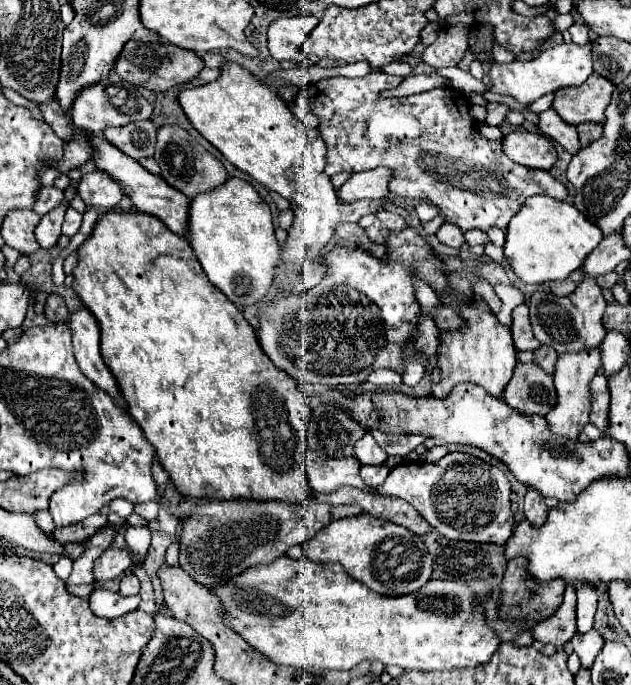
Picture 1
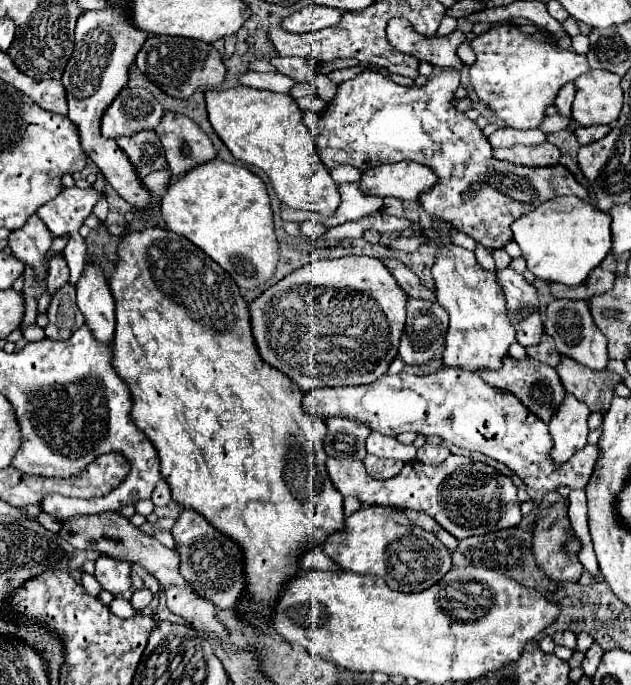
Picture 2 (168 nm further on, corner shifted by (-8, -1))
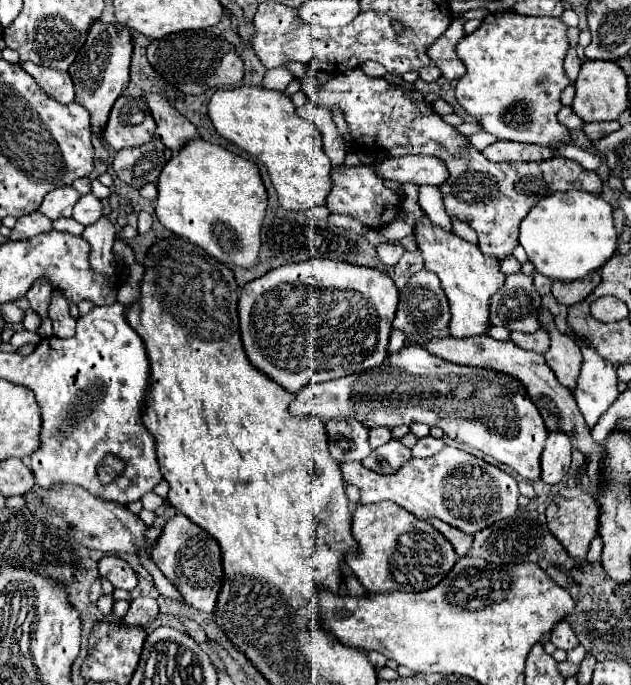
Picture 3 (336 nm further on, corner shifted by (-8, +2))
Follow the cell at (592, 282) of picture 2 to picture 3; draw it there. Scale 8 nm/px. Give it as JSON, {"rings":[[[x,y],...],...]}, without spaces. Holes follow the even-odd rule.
{"rings":[[[595,270],[595,272],[591,272],[591,276],[585,276],[583,280],[575,280],[575,282],[553,280],[551,294],[557,298],[557,302],[561,302],[565,306],[573,306],[573,304],[585,300],[591,294],[591,290],[595,290],[599,284],[601,284],[601,274]]]}

